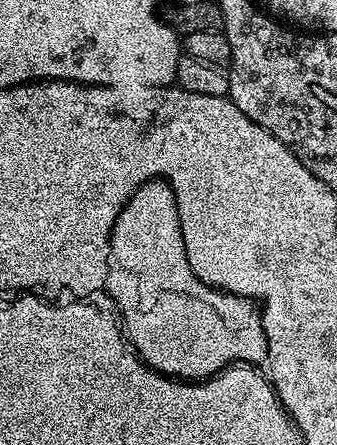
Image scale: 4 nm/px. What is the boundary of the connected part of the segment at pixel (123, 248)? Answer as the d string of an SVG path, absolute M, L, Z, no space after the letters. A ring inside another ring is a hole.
M153 174L149 180L144 180L131 190L131 194L123 201L122 206L117 206L117 214L114 216L114 222L110 222L110 229L107 230L107 251L106 251L106 270L104 272L104 284L101 293L106 297L106 306L108 306L109 314L128 314L128 326L130 332L134 336L134 340L138 342L140 350L146 354L143 365L157 378L164 378L170 382L170 372L178 372L178 374L188 374L188 376L202 376L208 374L212 370L228 370L234 368L242 358L246 360L258 360L262 362L262 367L268 371L270 358L268 355L269 341L267 339L266 330L266 298L259 294L249 293L248 296L240 296L231 290L223 290L221 286L210 286L204 280L200 280L200 276L196 276L196 272L192 272L192 264L188 262L186 249L184 248L184 222L180 217L180 208L178 206L177 191L173 189L173 183L167 175Z

